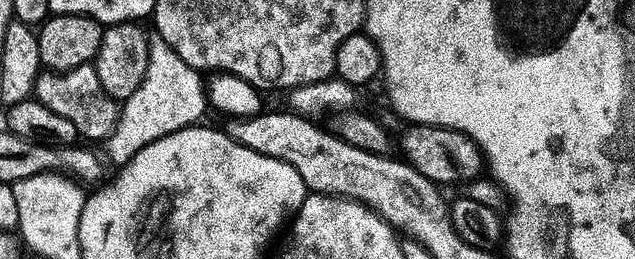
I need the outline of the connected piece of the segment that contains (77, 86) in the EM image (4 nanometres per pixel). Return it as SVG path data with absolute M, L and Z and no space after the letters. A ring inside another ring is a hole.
M96 65L80 66L66 74L42 73L35 87L36 101L41 102L51 112L63 116L63 120L71 120L75 124L78 135L90 143L104 143L115 132L117 121L121 119L121 106L118 99L110 96L99 80Z

